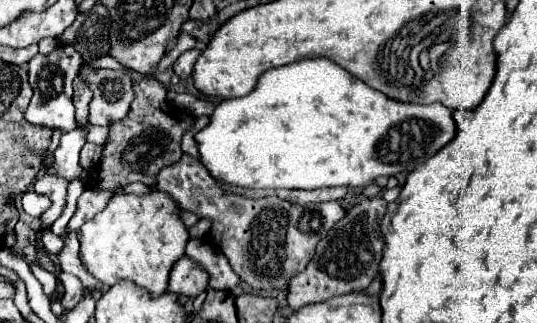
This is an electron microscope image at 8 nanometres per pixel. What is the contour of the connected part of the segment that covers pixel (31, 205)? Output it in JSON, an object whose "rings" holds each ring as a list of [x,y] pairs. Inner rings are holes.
{"rings":[[[26,192],[22,196],[21,203],[24,205],[24,210],[32,215],[35,213],[35,217],[40,216],[51,205],[48,197],[35,192]]]}

